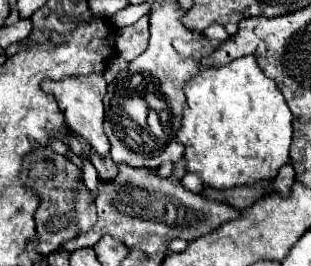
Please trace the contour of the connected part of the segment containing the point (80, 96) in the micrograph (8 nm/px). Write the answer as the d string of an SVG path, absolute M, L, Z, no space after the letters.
M89 73L85 77L71 77L71 83L57 83L53 79L45 79L43 81L43 91L53 95L57 99L59 111L65 117L65 123L71 127L71 131L79 133L81 137L85 137L89 141L89 145L101 155L105 157L109 153L109 141L107 135L103 133L103 97L105 97L105 79L101 73Z

